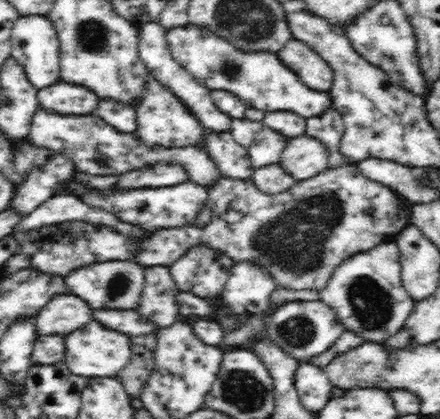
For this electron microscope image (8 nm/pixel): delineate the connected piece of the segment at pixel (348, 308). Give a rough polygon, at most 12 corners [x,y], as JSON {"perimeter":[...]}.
{"perimeter":[[396,241],[351,254],[319,299],[383,344],[415,306]]}

